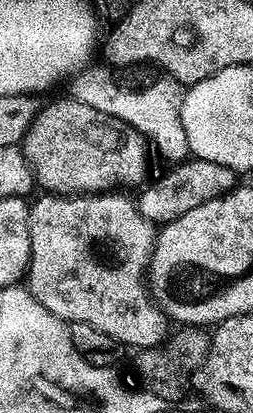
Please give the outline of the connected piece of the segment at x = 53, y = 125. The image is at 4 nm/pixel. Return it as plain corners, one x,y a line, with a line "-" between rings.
68,97
56,103
40,106
35,120
29,125
21,144
23,156
35,176
35,182
44,192
64,197
82,197
96,193
107,193
112,189
127,189
134,183
142,184
147,175
147,147
144,136
135,127
125,121
105,113
101,109
93,109
93,105
85,105
79,99

